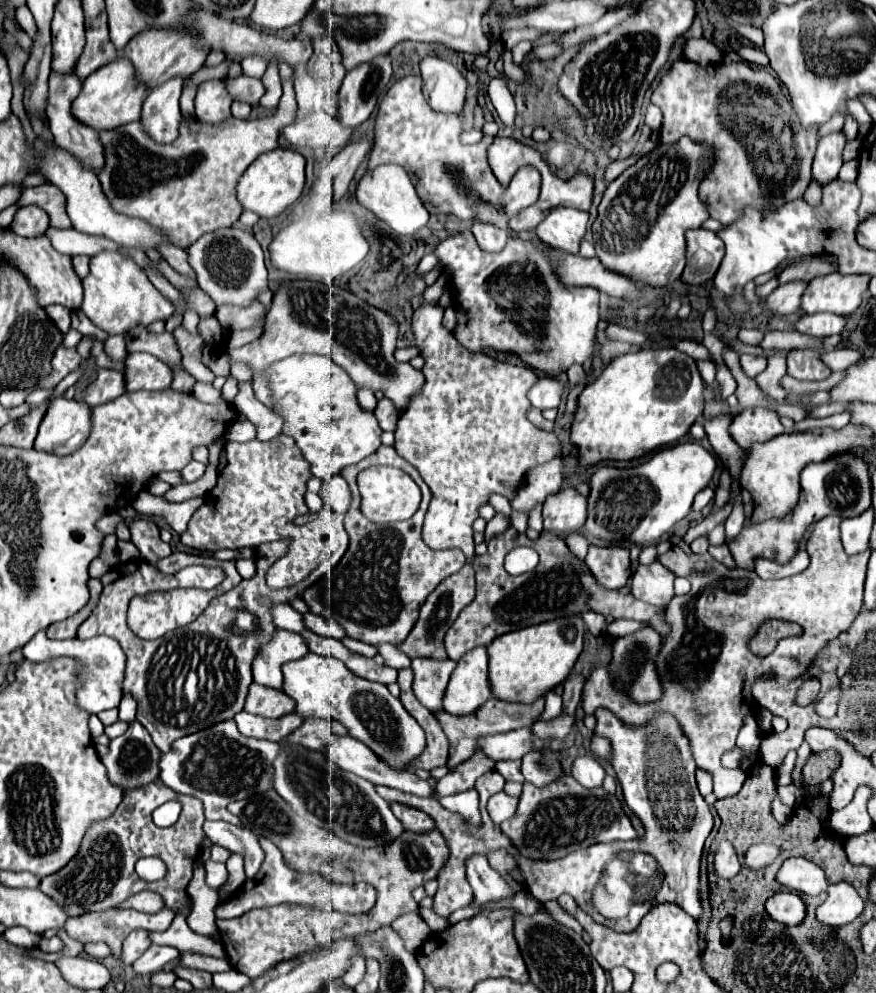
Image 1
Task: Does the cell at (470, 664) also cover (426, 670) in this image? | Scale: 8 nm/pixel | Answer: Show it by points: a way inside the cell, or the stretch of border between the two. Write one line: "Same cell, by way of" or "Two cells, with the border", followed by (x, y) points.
Two cells, with the border (445, 712), (443, 697), (457, 662)

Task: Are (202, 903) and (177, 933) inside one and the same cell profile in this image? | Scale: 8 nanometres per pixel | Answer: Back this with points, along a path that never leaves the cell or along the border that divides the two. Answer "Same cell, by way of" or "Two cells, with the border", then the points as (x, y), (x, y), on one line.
Two cells, with the border (188, 896), (193, 900), (193, 909), (191, 909), (187, 917), (188, 926), (195, 933), (209, 937), (213, 941), (218, 941)

